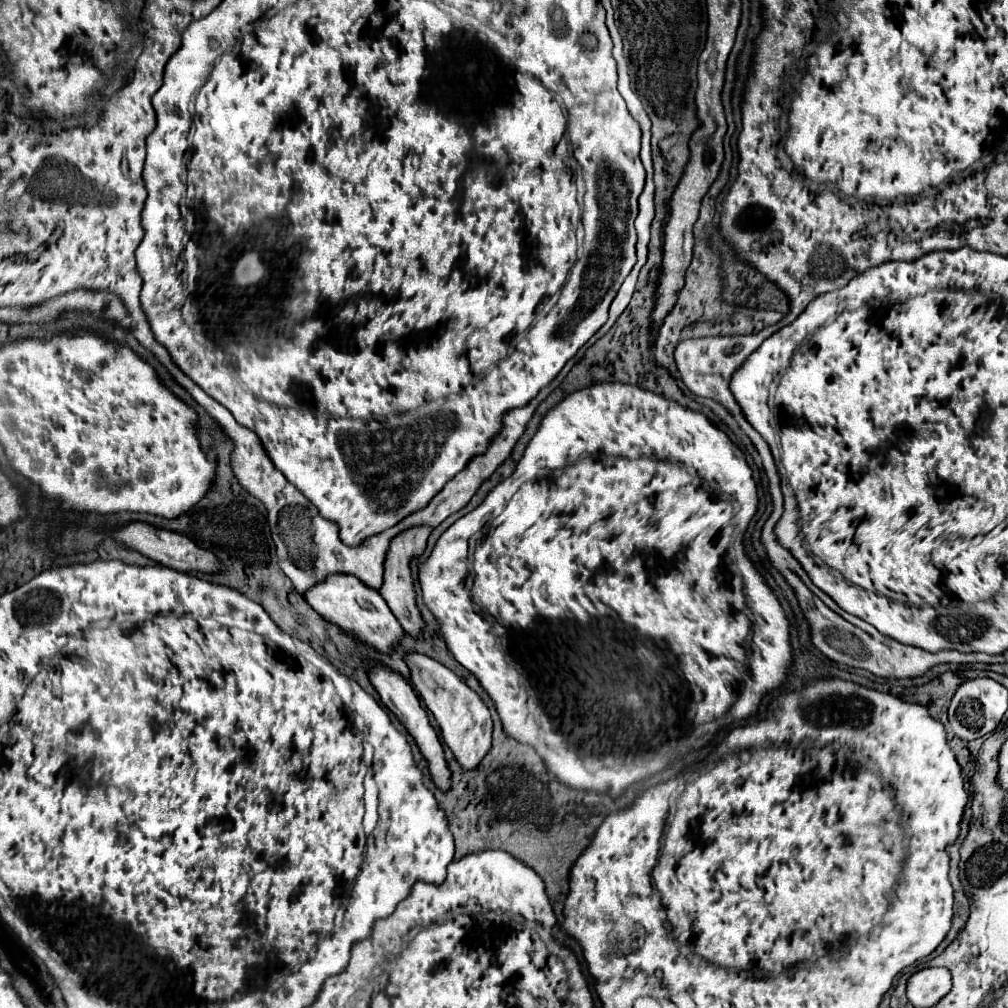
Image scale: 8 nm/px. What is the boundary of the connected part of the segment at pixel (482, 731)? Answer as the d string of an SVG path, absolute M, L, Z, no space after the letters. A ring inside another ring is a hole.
M408 651L404 659L410 669L410 681L414 685L414 691L424 701L424 705L432 711L434 719L440 725L440 733L446 745L456 755L458 763L464 769L478 767L482 757L488 753L490 739L492 739L492 717L488 707L464 681L460 681L448 667L434 661L432 657L418 651Z

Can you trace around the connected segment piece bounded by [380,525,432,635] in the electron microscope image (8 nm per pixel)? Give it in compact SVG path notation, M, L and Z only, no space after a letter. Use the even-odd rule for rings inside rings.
M408 527L404 529L402 533L398 533L392 541L390 541L390 547L388 547L388 553L386 553L386 561L384 561L384 583L380 587L380 595L390 603L390 609L392 613L396 615L396 619L400 621L402 629L410 635L418 635L420 627L422 627L422 619L420 619L420 611L416 607L416 593L414 593L414 583L412 583L412 575L410 575L410 559L414 555L420 555L426 547L426 539L430 537L432 533L432 527Z

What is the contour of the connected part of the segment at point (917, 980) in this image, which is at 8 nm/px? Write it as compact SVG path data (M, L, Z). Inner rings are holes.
M926 967L908 979L906 997L914 1007L932 1007L952 989L952 975L944 967Z

